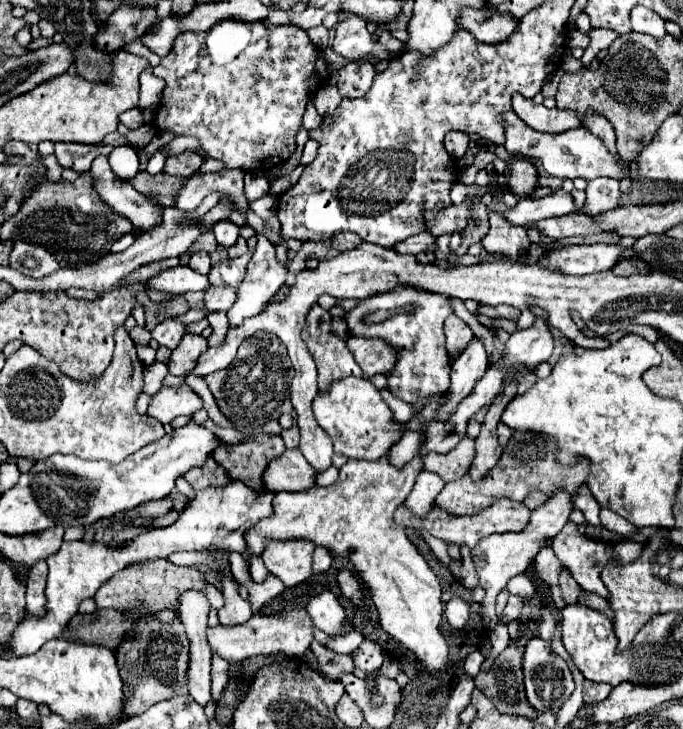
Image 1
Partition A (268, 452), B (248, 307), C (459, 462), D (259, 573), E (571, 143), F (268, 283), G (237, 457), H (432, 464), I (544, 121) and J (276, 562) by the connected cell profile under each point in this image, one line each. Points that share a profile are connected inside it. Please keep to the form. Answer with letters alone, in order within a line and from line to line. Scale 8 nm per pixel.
A G
B F
C H
D
E
I
J

